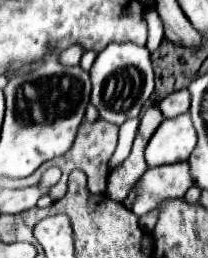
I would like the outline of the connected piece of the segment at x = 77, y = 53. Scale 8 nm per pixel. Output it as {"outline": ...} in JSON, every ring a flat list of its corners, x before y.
{"outline":[[73,45,73,47,59,53,59,63,63,63,63,65,79,65,81,55,83,55,83,49,79,45]]}

